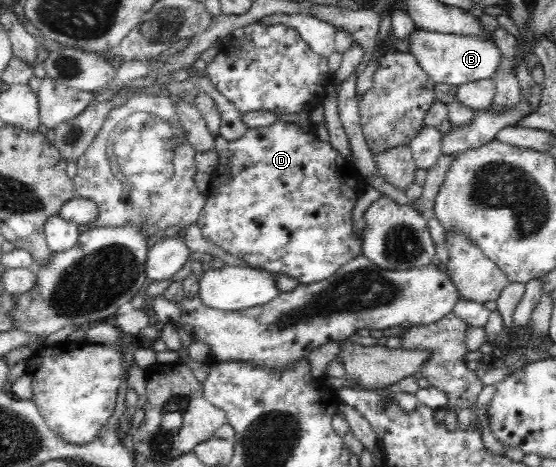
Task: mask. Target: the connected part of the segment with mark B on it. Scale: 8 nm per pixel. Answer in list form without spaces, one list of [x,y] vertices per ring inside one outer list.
[[[416,27],[406,39],[398,40],[406,42],[407,52],[418,60],[420,68],[435,85],[458,87],[470,82],[491,79],[501,62],[501,53],[496,44],[484,38],[438,33]]]

